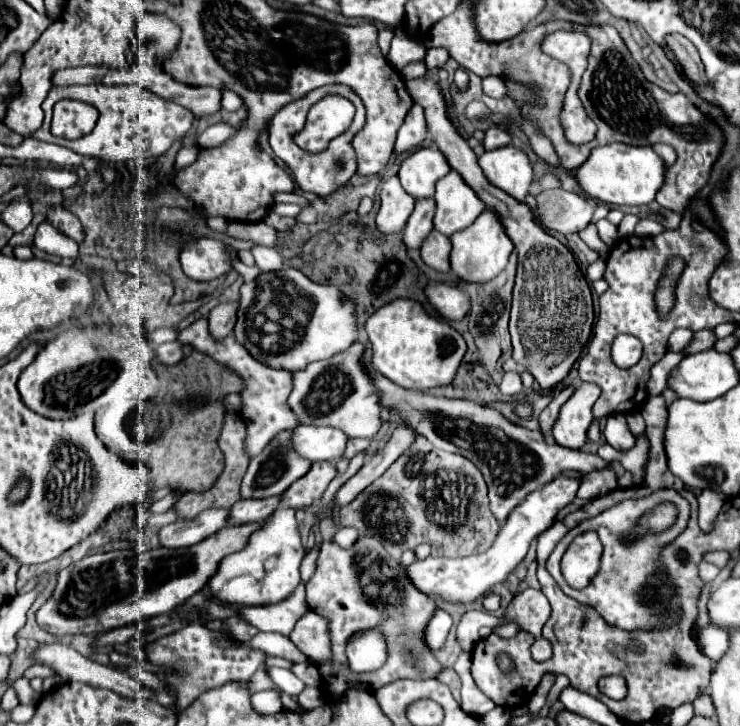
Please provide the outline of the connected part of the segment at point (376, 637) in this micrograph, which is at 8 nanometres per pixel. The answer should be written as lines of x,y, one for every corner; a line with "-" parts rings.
362,631
348,639
346,657
356,673
376,671
386,661
386,643
378,631

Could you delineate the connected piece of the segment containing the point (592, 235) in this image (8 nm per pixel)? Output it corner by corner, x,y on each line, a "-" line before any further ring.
588,225
582,233
580,233
580,239
590,247
590,249
594,249
596,253
600,253
600,257
606,261
608,259
608,253
610,253
610,247
598,237
598,231
596,231
596,227
594,225

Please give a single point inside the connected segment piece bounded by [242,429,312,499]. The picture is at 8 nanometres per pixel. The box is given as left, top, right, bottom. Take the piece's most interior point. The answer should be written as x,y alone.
271,472

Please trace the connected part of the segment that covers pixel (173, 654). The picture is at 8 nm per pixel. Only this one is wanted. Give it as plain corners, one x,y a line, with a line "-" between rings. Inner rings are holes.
188,625
146,647
146,655
148,655
150,663
168,665
178,671
178,675
160,675
174,687
176,697
178,697
178,707
188,707
200,693
214,689
214,687
222,687
224,683
248,681
252,677
252,673
266,659
260,651
252,651
246,647
220,649
216,645
216,639
226,639
226,637
222,633
214,633
214,631
206,629
204,625

